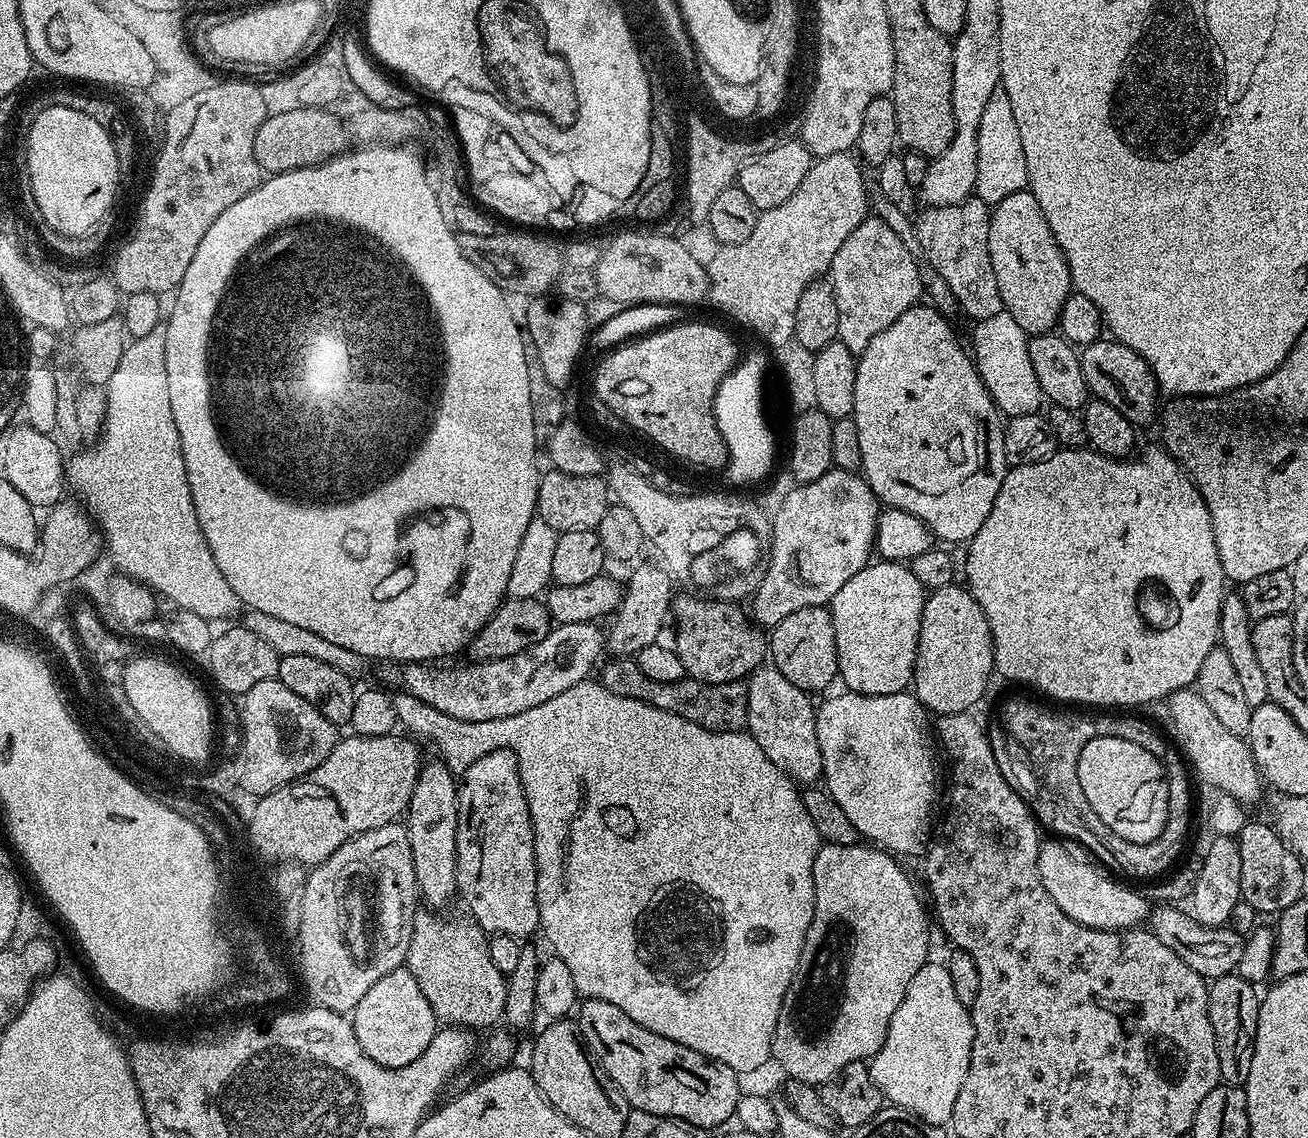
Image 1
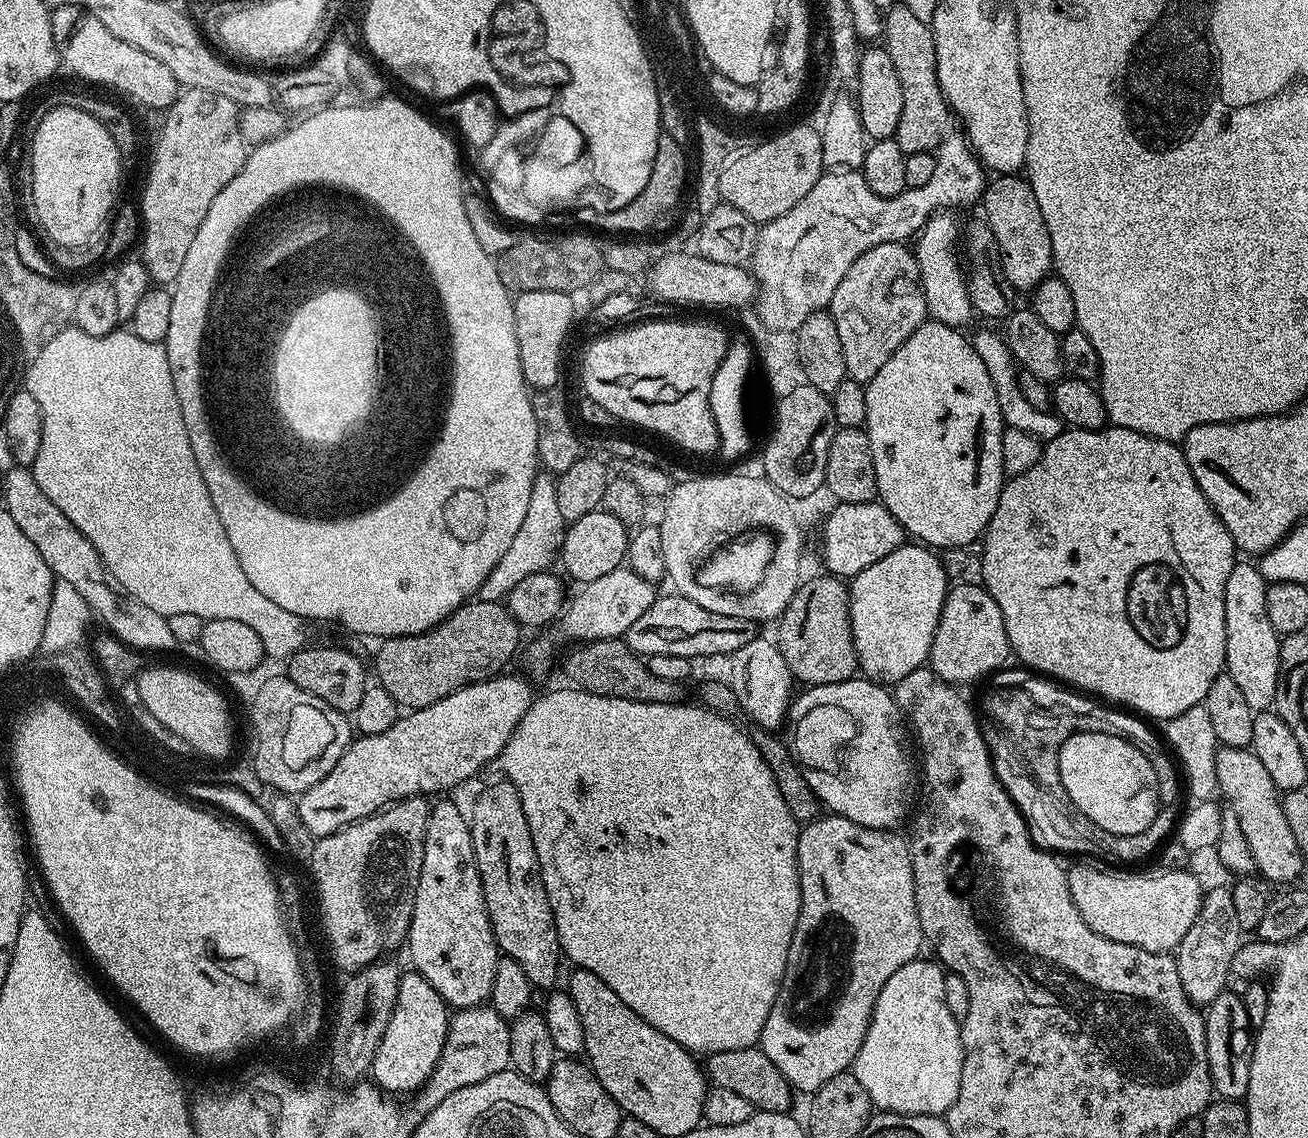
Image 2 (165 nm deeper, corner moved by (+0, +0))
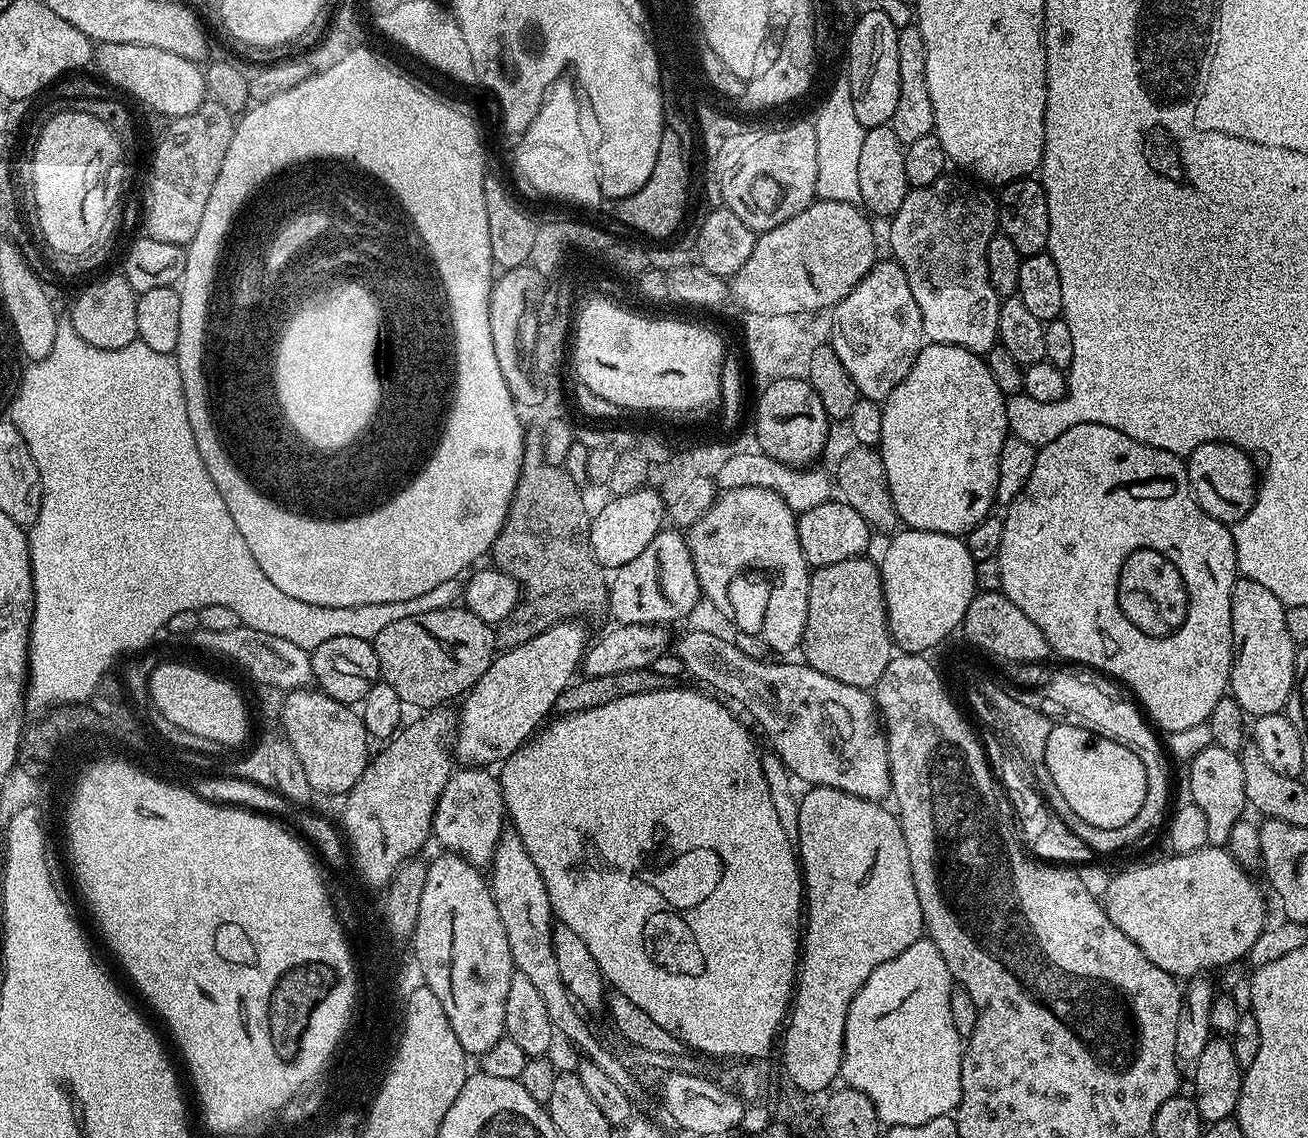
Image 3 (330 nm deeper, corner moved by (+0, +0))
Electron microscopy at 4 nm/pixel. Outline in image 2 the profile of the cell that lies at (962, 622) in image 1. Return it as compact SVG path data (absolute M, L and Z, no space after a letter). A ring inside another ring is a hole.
M960 582L949 587L928 655L932 671L953 686L972 684L987 672L1002 667L1008 656L1010 660L1006 622L1002 622L1002 610L998 610L998 602L994 602L994 598L990 598L990 594L979 583L966 585Z

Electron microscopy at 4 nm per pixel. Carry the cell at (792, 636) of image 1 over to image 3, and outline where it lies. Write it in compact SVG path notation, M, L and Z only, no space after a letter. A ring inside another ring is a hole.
M855 556L830 566L815 569L808 577L806 598L806 628L802 641L803 663L810 665L826 678L838 678L846 686L858 686L865 690L875 689L882 670L886 670L894 655L892 636L888 633L888 619L884 609L884 591L880 569L864 556Z

